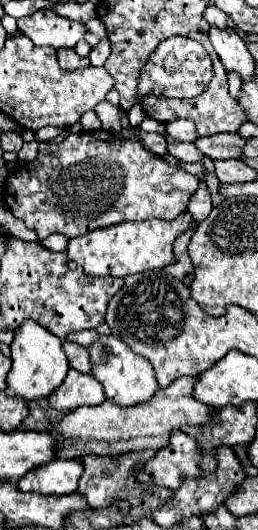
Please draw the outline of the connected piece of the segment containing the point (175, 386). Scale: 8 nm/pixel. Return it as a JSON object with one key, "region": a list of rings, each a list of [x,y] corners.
{"region":[[[180,377],[172,381],[166,389],[158,389],[150,401],[134,407],[120,407],[108,399],[96,407],[76,407],[50,429],[50,433],[60,435],[64,441],[64,445],[56,451],[56,457],[74,459],[88,453],[122,455],[140,449],[162,449],[164,445],[168,445],[168,433],[172,433],[172,429],[180,429],[184,423],[196,425],[212,421],[212,407],[206,407],[192,397],[194,385],[196,377]]]}

